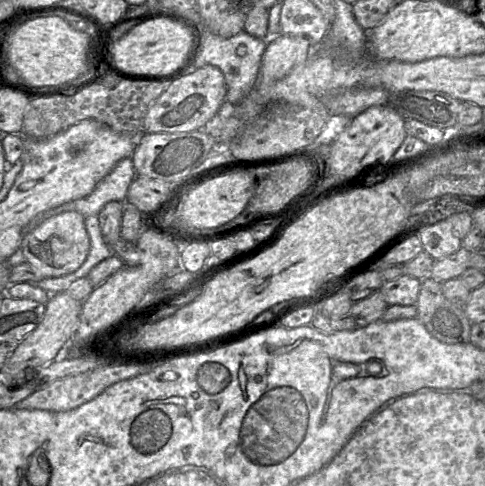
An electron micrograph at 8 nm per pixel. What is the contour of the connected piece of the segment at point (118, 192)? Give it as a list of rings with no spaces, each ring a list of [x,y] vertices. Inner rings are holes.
[[[131,157],[120,160],[89,195],[40,213],[33,219],[30,230],[46,219],[66,211],[76,211],[87,217],[98,215],[110,201],[125,202],[128,188],[136,176]]]

